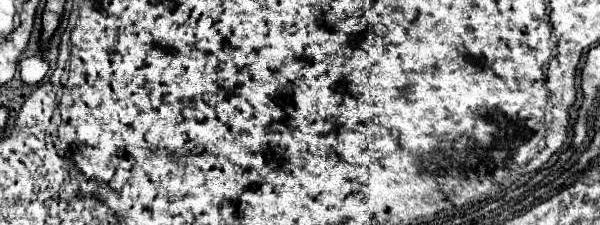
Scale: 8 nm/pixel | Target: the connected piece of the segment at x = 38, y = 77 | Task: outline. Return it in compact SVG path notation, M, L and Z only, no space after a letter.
M24 58L20 60L20 76L26 84L38 84L48 72L48 62L42 58Z

